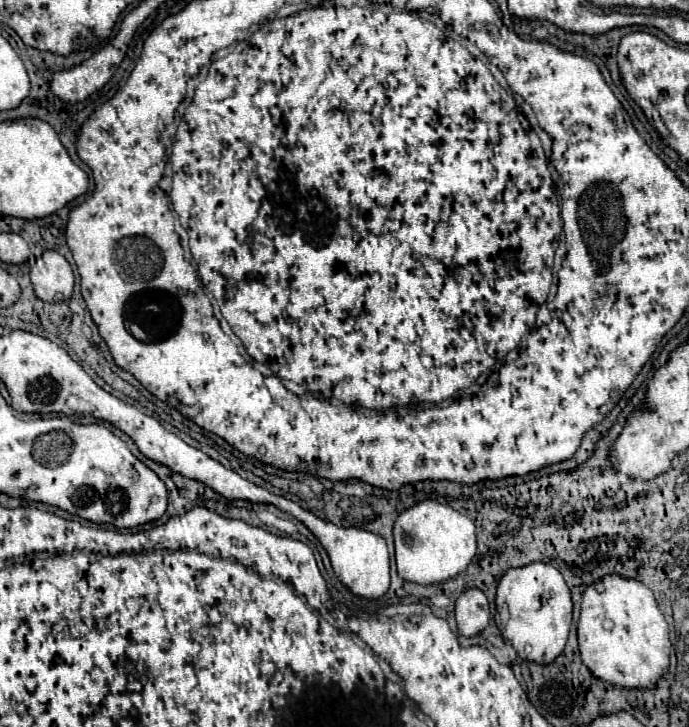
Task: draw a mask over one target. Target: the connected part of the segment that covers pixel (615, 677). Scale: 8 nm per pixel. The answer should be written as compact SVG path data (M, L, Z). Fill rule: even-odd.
M607 575L589 585L581 601L577 635L583 663L597 679L609 681L613 687L655 687L667 673L671 655L669 627L653 591L637 579Z

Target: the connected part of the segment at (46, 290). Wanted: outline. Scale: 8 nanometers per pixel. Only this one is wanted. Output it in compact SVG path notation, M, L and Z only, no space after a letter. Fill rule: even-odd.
M43 251L41 259L31 267L31 283L33 283L33 289L35 289L39 299L43 299L43 301L67 301L73 293L75 277L73 277L71 265L67 263L67 259L61 253Z

